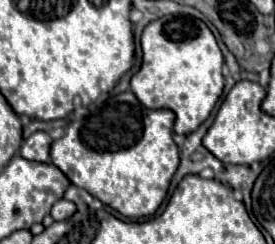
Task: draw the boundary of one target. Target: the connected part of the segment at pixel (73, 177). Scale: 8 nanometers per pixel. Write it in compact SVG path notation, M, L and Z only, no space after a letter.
M131 90L105 96L89 108L79 108L73 112L73 120L67 124L65 136L51 144L51 160L71 180L71 184L87 190L119 214L127 218L153 216L163 204L169 182L179 166L179 148L173 142L173 122L175 114L171 110L149 110Z

